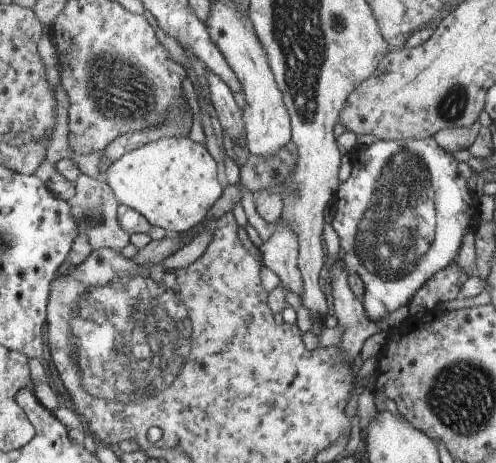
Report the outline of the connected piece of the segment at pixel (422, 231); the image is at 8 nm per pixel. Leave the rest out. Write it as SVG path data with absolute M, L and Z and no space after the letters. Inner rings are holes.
M433 137L375 140L352 162L352 174L340 184L336 195L337 212L331 224L344 249L346 270L363 278L366 289L363 304L371 321L406 305L435 272L447 268L457 256L457 248L473 216L473 198L465 186L465 180L471 176L468 164L446 154Z

